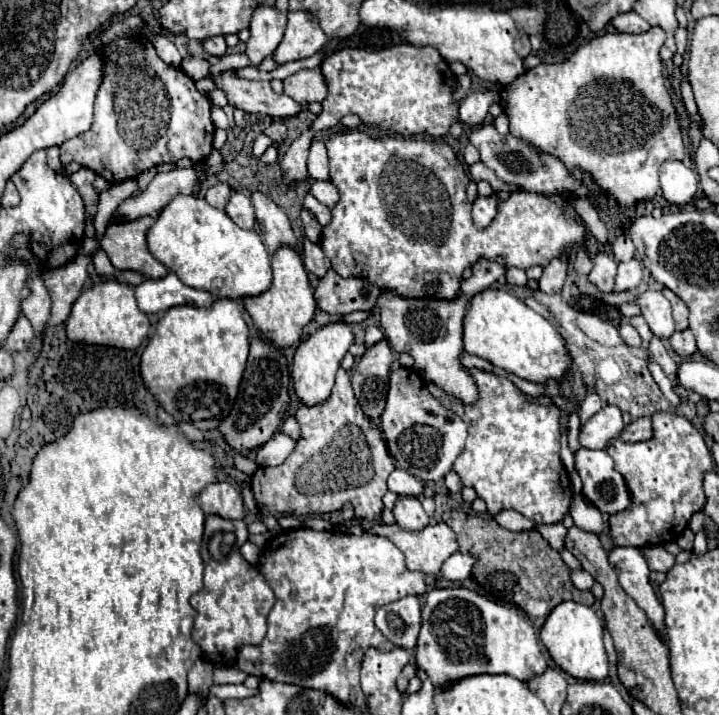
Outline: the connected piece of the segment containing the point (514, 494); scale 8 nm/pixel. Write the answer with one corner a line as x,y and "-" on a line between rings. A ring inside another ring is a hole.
471,369
475,383
479,385
481,397
475,405
463,405
461,401
445,395
437,385
427,383
429,393
447,409
455,411
467,425
469,437
465,443
463,453
457,457
453,469
461,477
465,487
473,487
477,495
487,503
487,513
497,515
503,509
515,509
523,513
527,519
535,523
557,523
561,521
571,503
571,487
569,487
569,475
559,459
559,447
561,447
561,431
559,431
559,409
557,407
543,407
533,405
521,397
521,391
503,377
497,377
493,373
485,373
479,369

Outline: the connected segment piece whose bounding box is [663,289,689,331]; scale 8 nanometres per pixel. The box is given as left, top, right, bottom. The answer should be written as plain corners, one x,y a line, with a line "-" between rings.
663,289
663,295
671,301
673,317
675,317
675,323
677,323
677,331
685,331
685,329
689,329
689,321
687,321
687,317
689,317
689,309
687,309
687,305
685,305
673,291
669,291
669,289

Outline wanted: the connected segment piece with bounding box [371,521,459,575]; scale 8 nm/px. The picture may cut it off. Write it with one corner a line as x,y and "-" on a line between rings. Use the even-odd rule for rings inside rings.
443,521
417,533
403,531
399,525
375,525
371,533
393,541
403,551
409,571
423,571
425,575
437,575
443,561
459,549
453,529

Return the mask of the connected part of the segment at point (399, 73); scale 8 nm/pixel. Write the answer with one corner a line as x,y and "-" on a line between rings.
401,43
379,50
345,48
323,61
321,73
329,87
323,101
323,113
291,144
281,159
283,181
289,187
307,179
306,161
313,135
335,127
347,113
357,113
361,121
371,127
393,129
401,135
429,133
435,137
445,135
457,117
457,103
451,105
455,75
433,47

